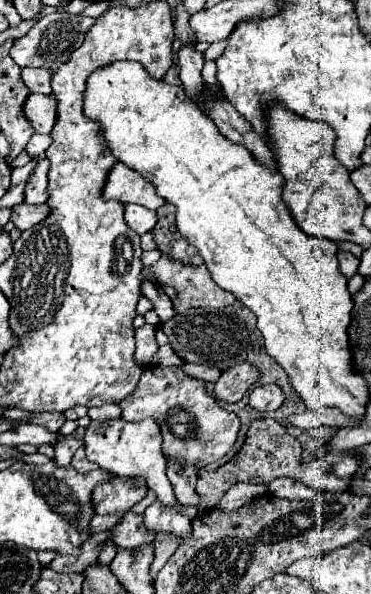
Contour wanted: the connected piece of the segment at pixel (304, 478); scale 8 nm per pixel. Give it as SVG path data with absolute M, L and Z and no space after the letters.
M261 418L249 424L247 430L247 440L243 448L235 454L233 460L223 464L221 468L213 472L201 472L197 480L197 492L201 496L199 508L213 508L221 496L229 490L231 484L235 482L247 482L247 484L269 484L271 480L287 476L293 480L299 480L319 492L341 492L349 488L349 482L341 480L331 472L331 464L327 462L317 462L315 464L301 464L301 442L289 434L287 426L273 420L273 418Z

